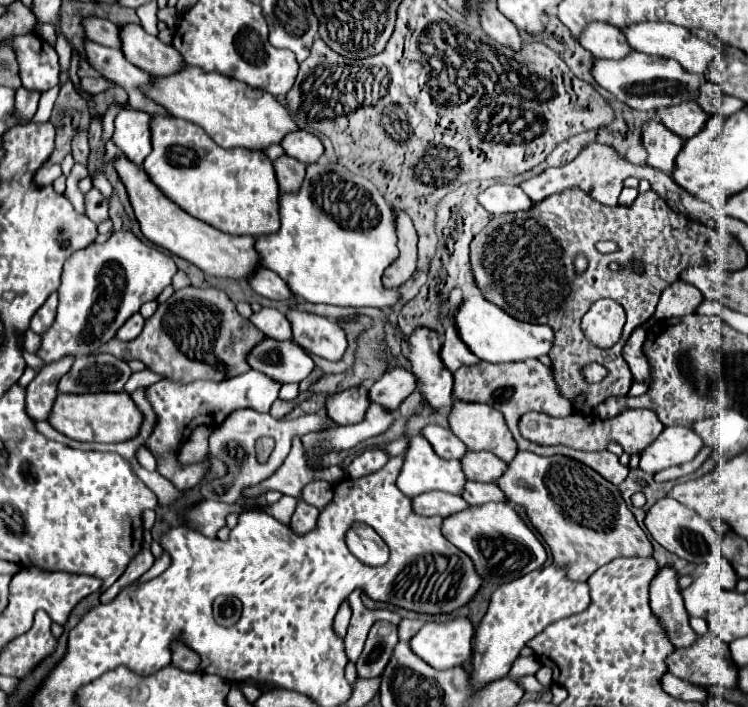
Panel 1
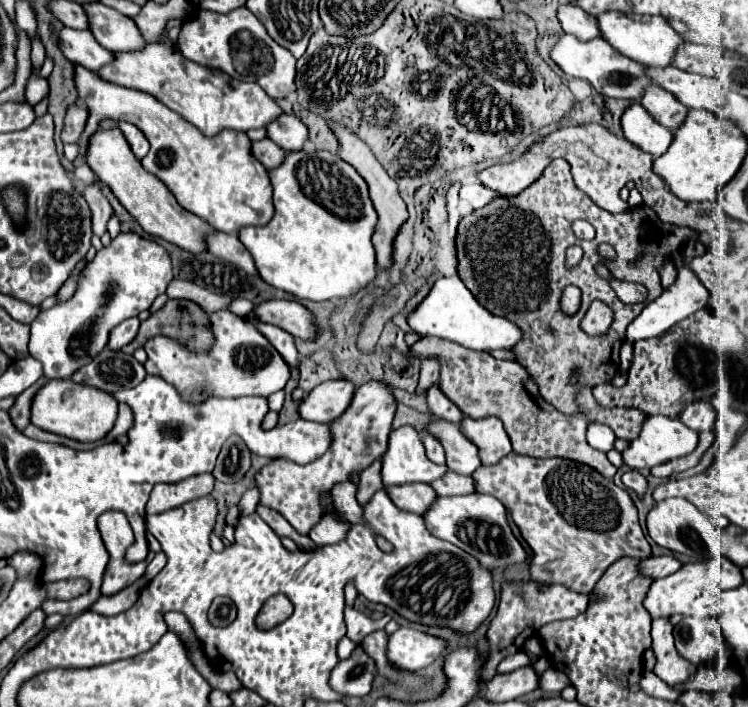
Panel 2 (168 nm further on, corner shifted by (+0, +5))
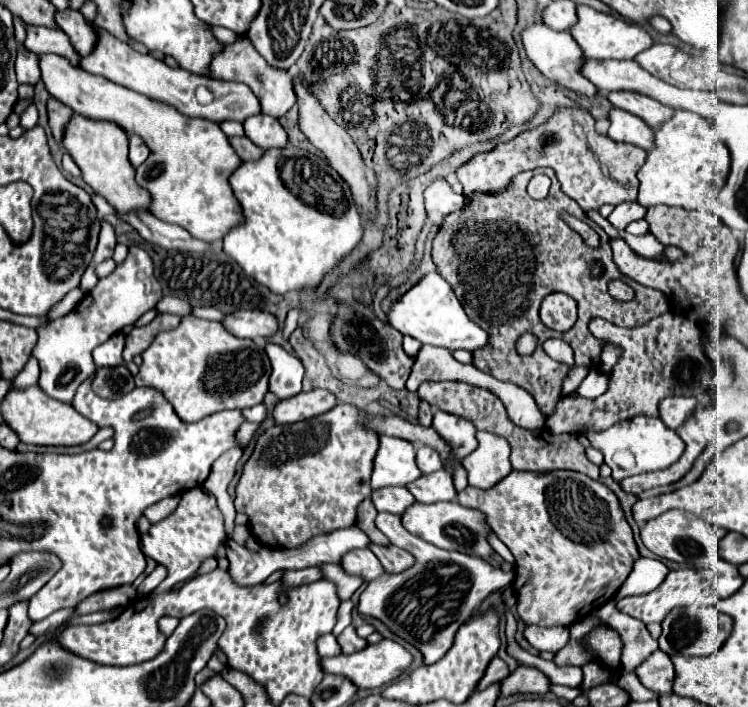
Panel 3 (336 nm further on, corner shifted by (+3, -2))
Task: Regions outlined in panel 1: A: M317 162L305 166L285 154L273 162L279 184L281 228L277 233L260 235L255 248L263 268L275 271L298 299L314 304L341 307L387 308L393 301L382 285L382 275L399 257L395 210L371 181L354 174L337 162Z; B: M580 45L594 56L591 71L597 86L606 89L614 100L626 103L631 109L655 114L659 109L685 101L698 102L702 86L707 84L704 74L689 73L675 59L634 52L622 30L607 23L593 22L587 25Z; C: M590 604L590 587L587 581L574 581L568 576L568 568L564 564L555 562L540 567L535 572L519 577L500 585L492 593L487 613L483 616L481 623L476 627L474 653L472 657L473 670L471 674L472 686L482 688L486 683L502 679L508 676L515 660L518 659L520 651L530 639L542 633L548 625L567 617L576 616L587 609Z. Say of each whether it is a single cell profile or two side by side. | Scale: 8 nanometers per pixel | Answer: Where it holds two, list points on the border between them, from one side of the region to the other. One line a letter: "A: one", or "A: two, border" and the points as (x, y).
A: two, border (307, 166), (301, 187), (296, 192), (281, 193)
B: two, border (633, 52), (618, 60), (594, 58)
C: one

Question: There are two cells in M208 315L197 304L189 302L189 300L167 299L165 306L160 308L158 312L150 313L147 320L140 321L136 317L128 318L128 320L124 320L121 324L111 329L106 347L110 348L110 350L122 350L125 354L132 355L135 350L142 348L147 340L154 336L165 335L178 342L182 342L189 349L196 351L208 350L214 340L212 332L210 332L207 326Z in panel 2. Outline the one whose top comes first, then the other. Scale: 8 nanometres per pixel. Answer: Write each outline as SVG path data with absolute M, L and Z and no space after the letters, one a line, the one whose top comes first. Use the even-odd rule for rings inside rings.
M167 299L163 308L160 308L158 312L150 313L147 320L140 321L140 328L137 331L137 336L135 336L133 341L122 348L122 352L132 355L135 350L142 348L147 340L160 335L165 335L178 342L182 342L187 345L189 349L194 349L196 351L208 350L208 348L212 346L212 341L214 340L212 332L210 332L207 326L208 315L209 314L203 312L197 304L189 302L189 300Z
M136 317L124 320L118 326L111 329L106 347L110 350L122 350L129 342L135 339L140 328L140 320Z

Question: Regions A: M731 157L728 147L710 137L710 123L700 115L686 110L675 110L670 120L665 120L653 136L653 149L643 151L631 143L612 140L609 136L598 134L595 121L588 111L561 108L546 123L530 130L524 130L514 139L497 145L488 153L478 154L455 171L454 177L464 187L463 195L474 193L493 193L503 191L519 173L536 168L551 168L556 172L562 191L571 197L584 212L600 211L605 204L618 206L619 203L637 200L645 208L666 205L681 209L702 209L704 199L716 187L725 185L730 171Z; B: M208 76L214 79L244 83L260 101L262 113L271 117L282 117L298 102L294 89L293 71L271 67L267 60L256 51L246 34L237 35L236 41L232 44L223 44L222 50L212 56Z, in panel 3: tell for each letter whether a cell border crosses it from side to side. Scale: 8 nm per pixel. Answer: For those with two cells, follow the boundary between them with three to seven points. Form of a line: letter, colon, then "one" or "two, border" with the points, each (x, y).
A: two, border (647, 152), (644, 162), (636, 174), (638, 180), (637, 199)
B: one

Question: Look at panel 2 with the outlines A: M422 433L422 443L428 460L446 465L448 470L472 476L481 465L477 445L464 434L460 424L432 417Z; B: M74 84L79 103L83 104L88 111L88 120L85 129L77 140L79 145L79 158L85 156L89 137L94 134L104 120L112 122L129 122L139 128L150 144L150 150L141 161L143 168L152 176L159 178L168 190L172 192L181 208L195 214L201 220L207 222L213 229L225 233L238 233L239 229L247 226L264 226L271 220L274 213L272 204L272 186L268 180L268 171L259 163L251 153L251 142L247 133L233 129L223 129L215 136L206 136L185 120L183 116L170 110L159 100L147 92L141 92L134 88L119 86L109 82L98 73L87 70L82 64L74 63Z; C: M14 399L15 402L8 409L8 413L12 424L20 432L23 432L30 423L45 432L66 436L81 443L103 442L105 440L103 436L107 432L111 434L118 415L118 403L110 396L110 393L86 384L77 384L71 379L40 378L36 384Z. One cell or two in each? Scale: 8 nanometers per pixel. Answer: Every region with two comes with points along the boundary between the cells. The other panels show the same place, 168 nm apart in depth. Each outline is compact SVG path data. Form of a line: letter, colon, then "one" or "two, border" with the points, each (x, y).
A: two, border (425, 432), (433, 436), (442, 446), (446, 464)
B: one
C: two, border (47, 378), (31, 397), (30, 422)

